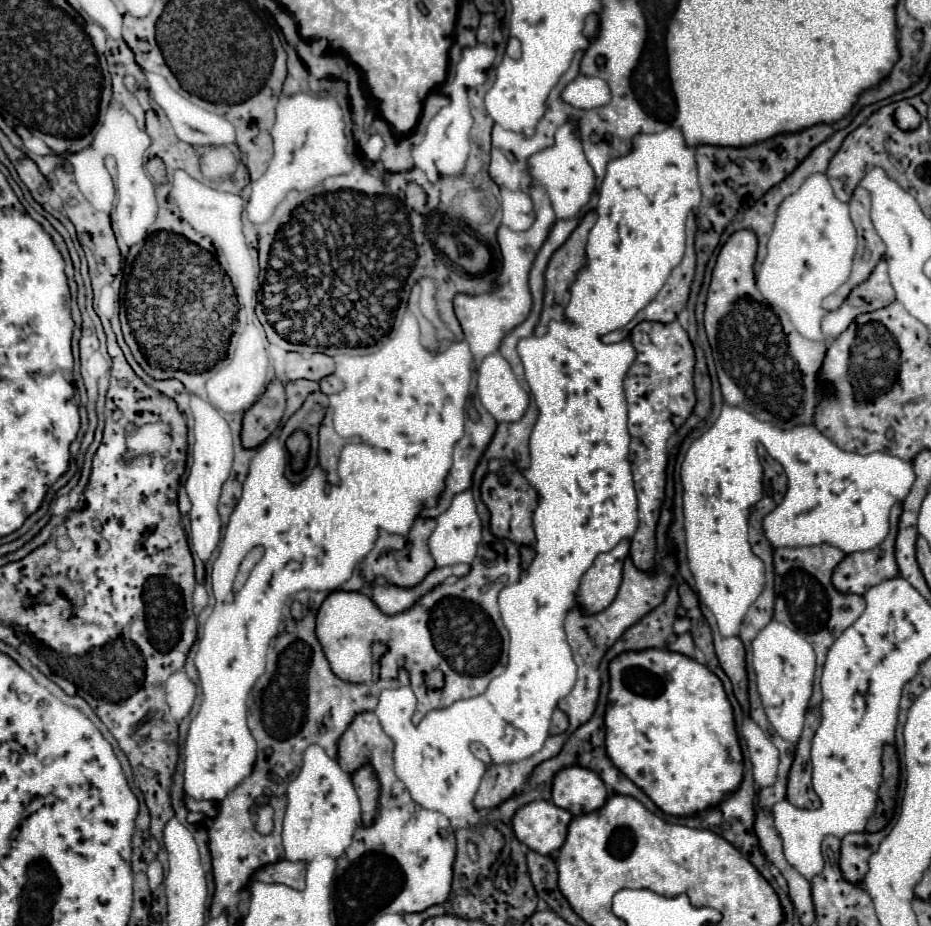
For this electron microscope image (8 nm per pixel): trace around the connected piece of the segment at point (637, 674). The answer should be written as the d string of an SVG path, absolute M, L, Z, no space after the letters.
M667 649L625 651L609 663L609 703L605 711L605 745L613 765L633 779L653 803L669 815L693 815L715 807L743 779L743 755L735 731L733 709L719 677L687 655Z

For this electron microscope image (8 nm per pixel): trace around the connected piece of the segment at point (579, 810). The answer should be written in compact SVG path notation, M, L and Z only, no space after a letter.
M565 767L565 771L555 773L553 777L553 795L551 801L561 807L567 809L571 815L585 815L591 813L595 809L599 809L607 799L607 791L603 781L599 779L597 773L593 771L585 771L585 767Z

